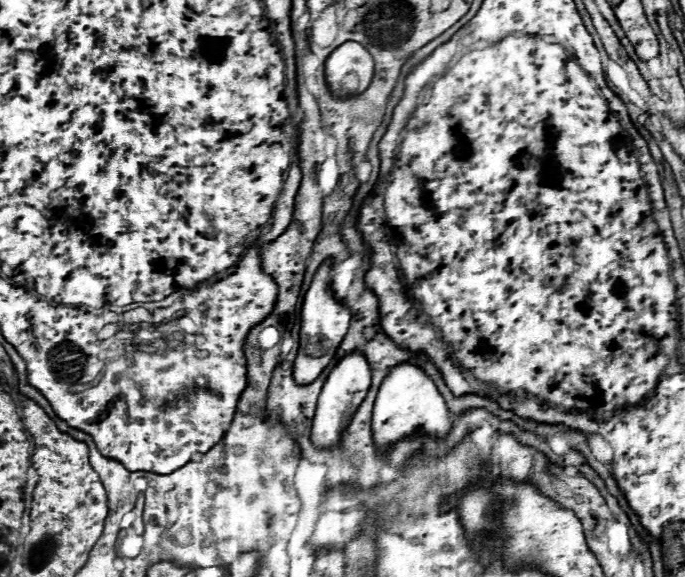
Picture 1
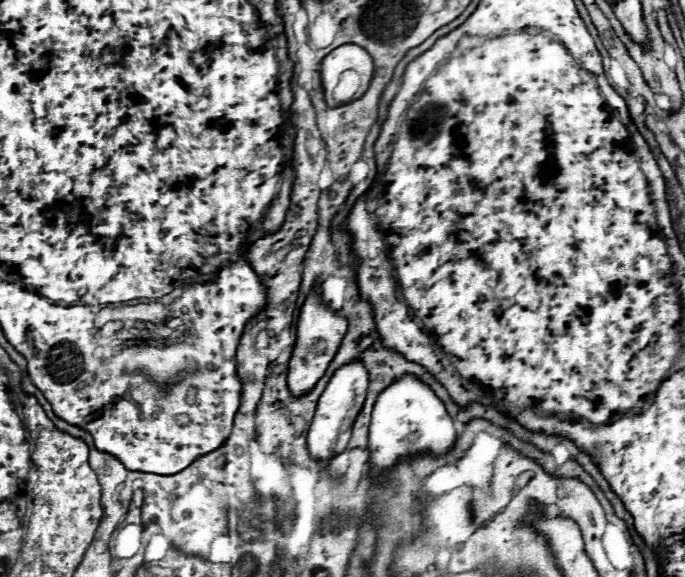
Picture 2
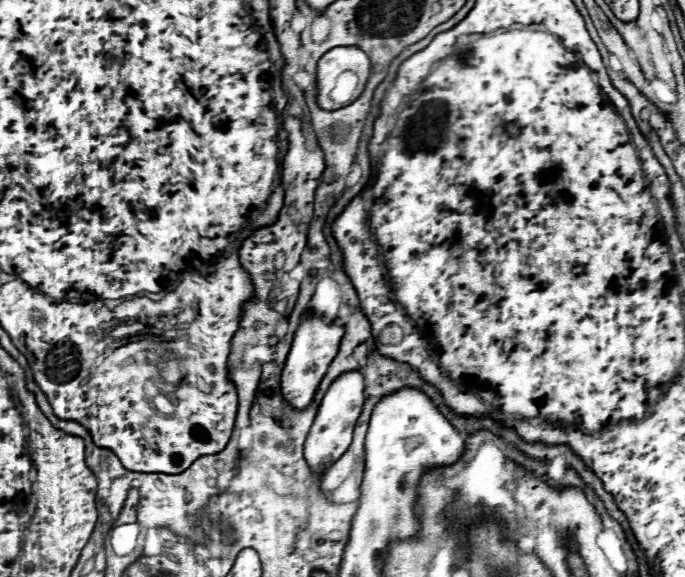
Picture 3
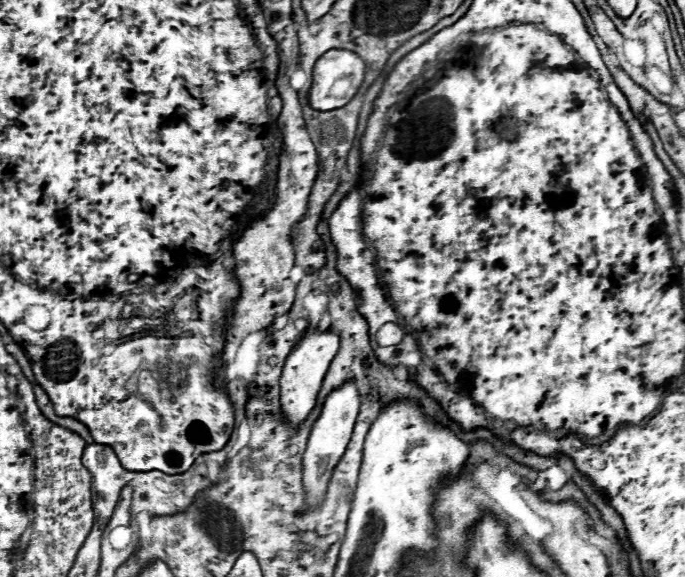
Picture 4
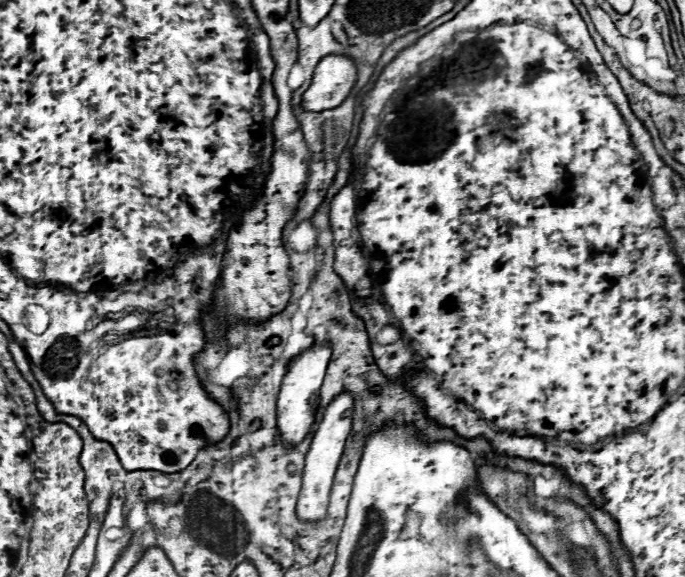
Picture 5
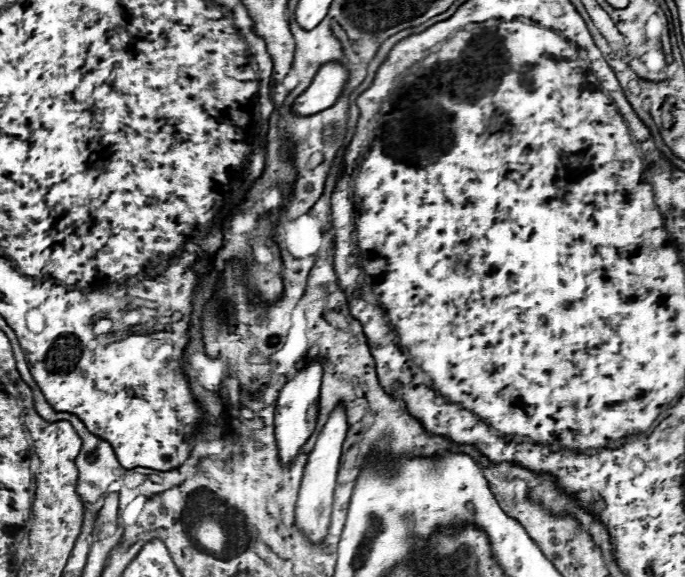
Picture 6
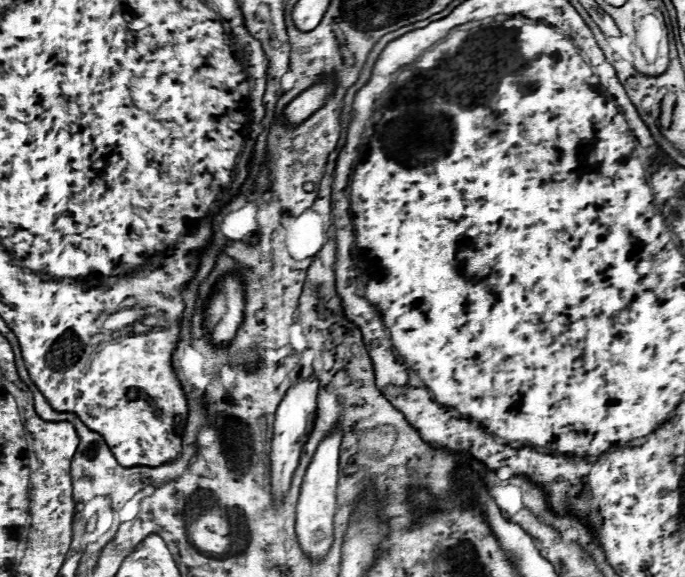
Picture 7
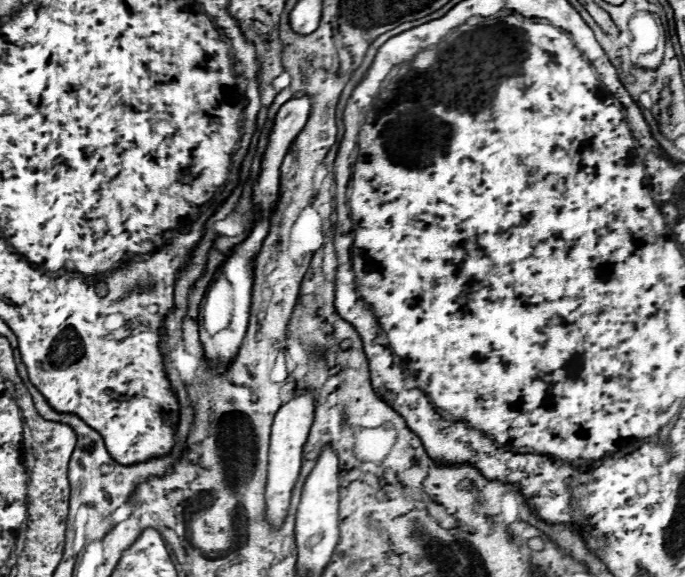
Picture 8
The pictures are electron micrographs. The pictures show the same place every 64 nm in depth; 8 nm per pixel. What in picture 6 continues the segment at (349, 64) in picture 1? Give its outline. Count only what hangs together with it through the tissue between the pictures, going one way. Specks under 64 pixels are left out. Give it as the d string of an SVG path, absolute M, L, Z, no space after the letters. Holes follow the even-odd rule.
M338 62L324 64L314 76L310 88L302 92L298 100L294 100L292 112L296 116L310 116L330 108L338 100L346 80L348 80L348 72L342 64Z

